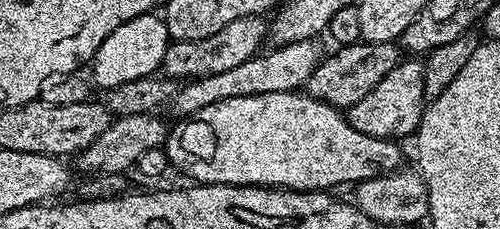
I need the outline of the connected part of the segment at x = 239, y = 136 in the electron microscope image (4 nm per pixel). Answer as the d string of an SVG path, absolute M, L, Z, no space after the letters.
M301 90L290 92L260 93L254 96L228 97L227 100L216 101L214 106L201 112L200 117L183 118L175 122L169 128L164 144L169 166L175 171L183 171L187 175L187 180L195 184L219 183L220 185L232 185L233 187L280 187L287 191L330 191L338 187L341 183L357 185L363 183L365 179L375 179L377 175L388 175L391 171L399 170L403 166L402 151L397 142L392 139L377 139L368 137L368 133L360 133L349 121L349 118L339 108L328 105L319 99L313 99L311 95L303 93Z

